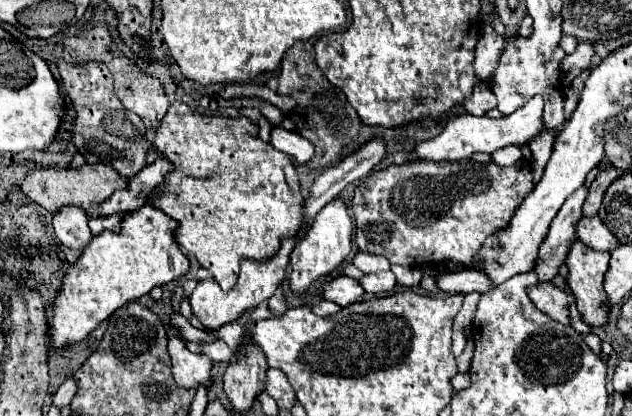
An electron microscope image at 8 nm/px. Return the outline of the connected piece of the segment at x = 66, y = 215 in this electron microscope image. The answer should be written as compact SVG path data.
M64 206L58 214L54 214L54 232L56 238L72 250L84 250L94 234L88 228L88 214L78 206Z

